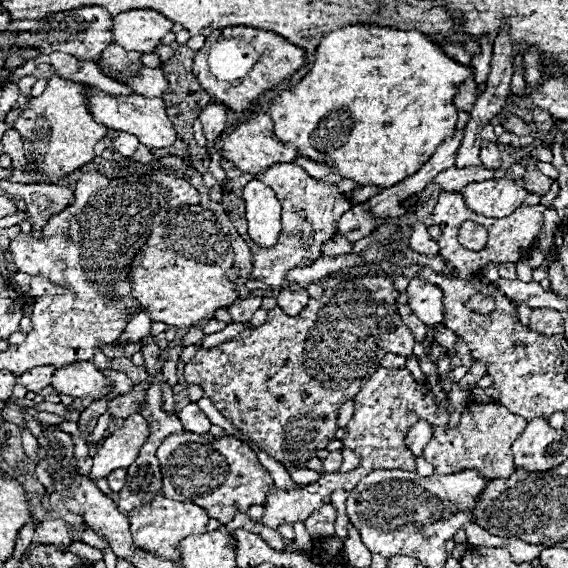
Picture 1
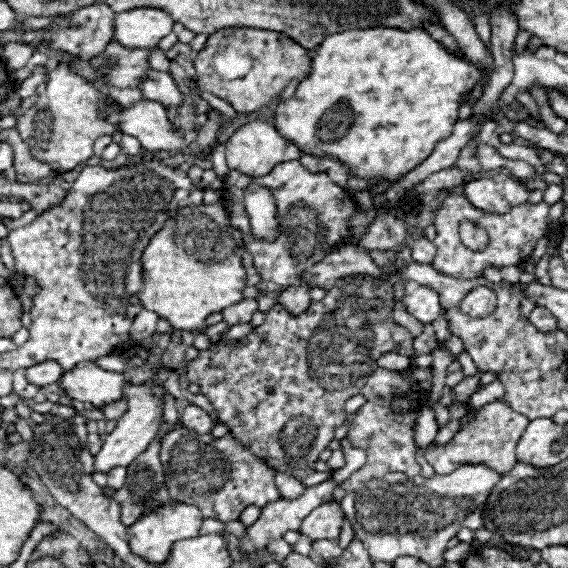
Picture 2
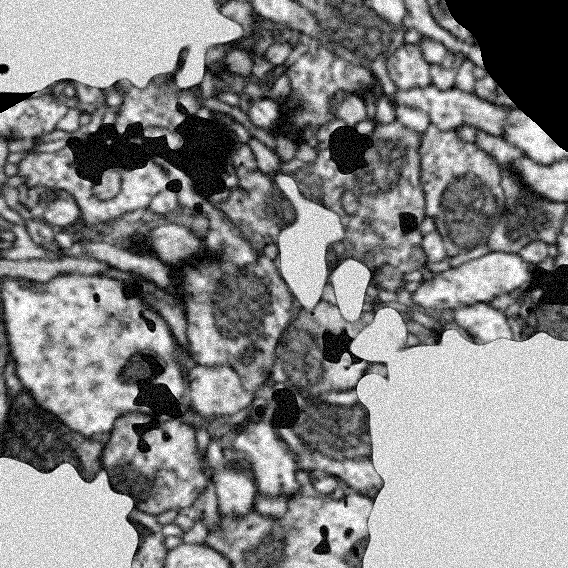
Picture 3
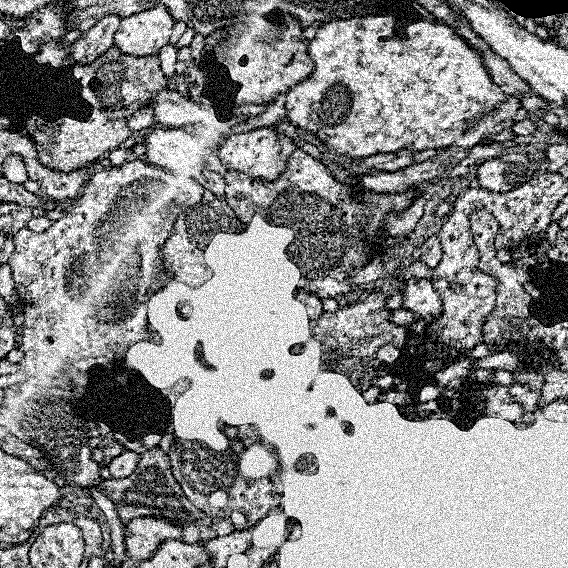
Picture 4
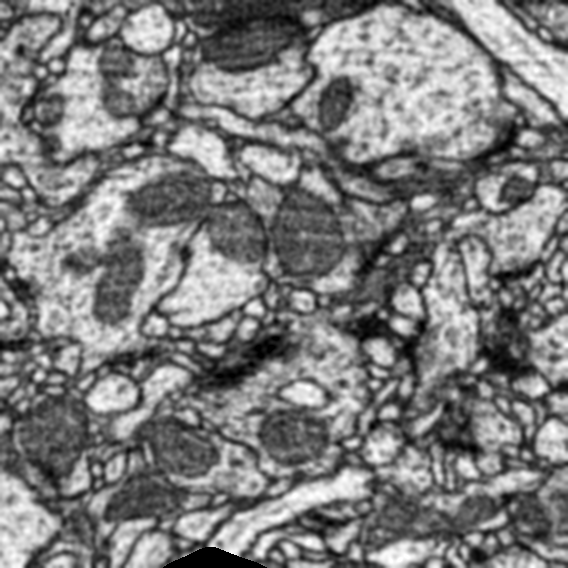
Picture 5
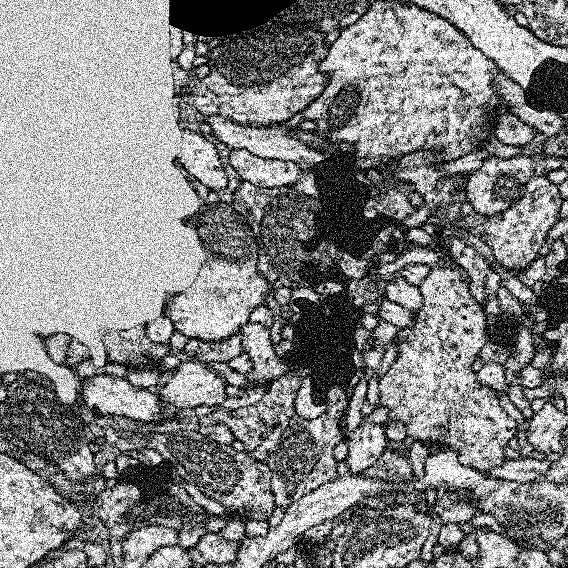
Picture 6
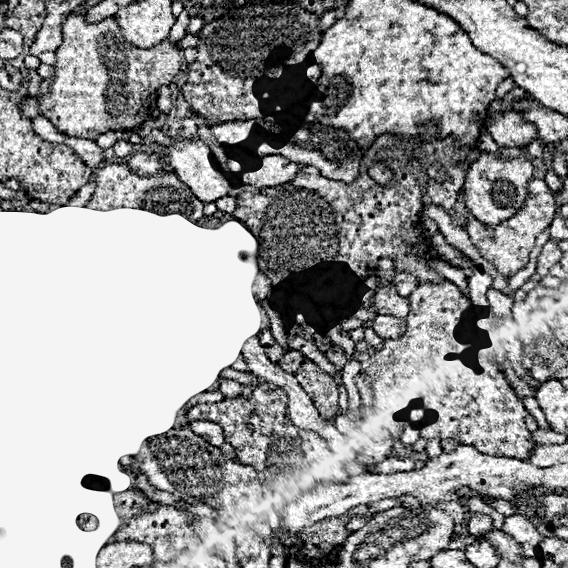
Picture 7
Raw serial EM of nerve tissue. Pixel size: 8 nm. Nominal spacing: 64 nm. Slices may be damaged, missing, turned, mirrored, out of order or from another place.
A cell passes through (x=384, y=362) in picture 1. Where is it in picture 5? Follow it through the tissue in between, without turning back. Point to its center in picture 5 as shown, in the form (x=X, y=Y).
(x=380, y=350)

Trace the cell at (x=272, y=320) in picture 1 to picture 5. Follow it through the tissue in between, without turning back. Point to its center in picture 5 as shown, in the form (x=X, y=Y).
(x=296, y=437)

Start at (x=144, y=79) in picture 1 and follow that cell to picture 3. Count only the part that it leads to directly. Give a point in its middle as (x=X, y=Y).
(x=235, y=490)

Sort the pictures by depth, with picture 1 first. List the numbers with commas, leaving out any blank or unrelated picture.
1, 2, 3, 4, 5, 6, 7

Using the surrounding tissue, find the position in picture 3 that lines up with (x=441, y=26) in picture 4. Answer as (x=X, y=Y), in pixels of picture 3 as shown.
(x=8, y=368)

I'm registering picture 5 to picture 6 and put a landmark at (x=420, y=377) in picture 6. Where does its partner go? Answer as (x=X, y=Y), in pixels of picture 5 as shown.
(x=429, y=386)

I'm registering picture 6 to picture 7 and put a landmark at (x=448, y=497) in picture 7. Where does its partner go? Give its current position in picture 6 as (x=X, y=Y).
(x=422, y=506)

